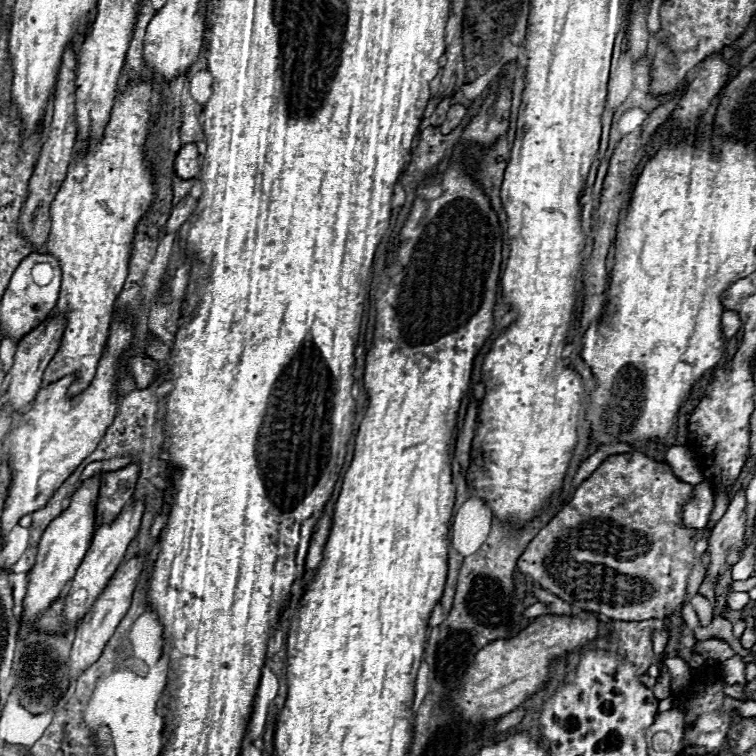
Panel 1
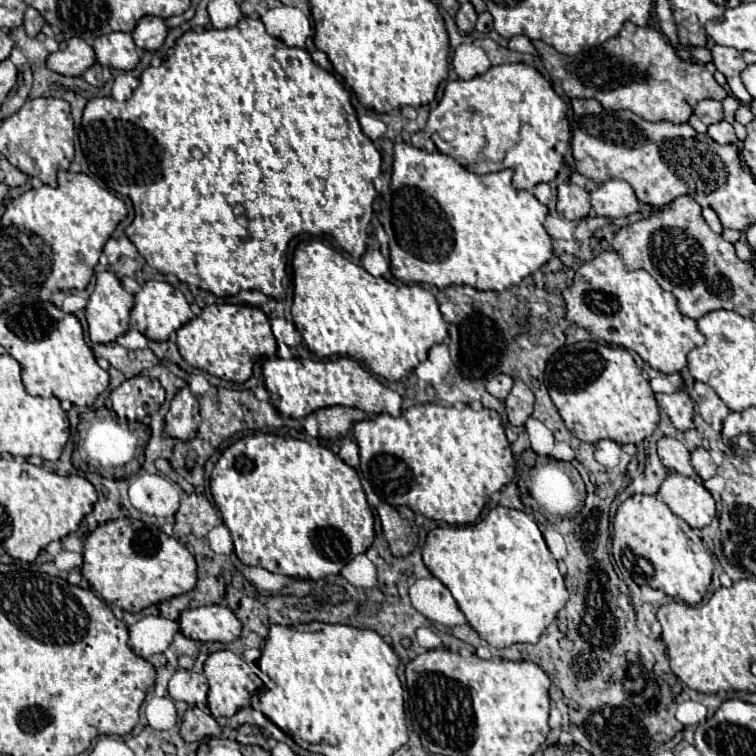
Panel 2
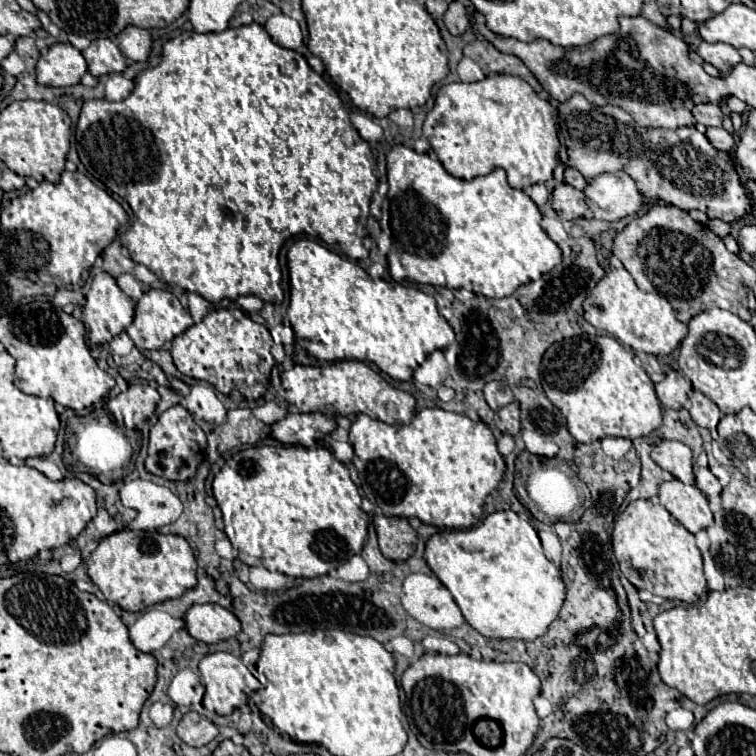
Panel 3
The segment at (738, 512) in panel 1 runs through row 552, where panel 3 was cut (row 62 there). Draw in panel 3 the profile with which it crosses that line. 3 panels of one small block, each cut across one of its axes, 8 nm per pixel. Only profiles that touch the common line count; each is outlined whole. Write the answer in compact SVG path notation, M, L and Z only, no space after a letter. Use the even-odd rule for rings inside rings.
M702 42L698 46L698 54L710 62L712 66L716 66L720 70L720 74L728 74L738 62L742 62L742 56L738 54L738 50L730 44L710 44L710 42Z

